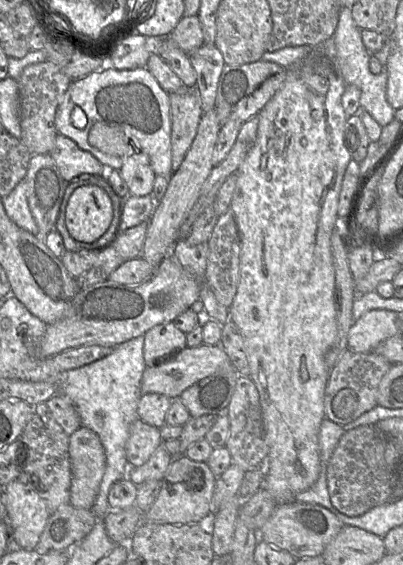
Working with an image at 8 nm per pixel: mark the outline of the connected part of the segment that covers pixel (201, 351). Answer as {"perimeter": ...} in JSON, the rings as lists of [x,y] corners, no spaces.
{"perimeter":[[[203,343],[197,347],[185,347],[184,349],[175,350],[177,350],[177,354],[167,354],[158,358],[158,361],[161,361],[170,356],[169,358],[172,359],[171,362],[162,364],[158,367],[146,367],[141,379],[142,395],[157,393],[175,400],[180,397],[183,391],[198,381],[211,376],[221,367],[231,367],[232,365],[228,355],[220,345],[206,345]]]}

